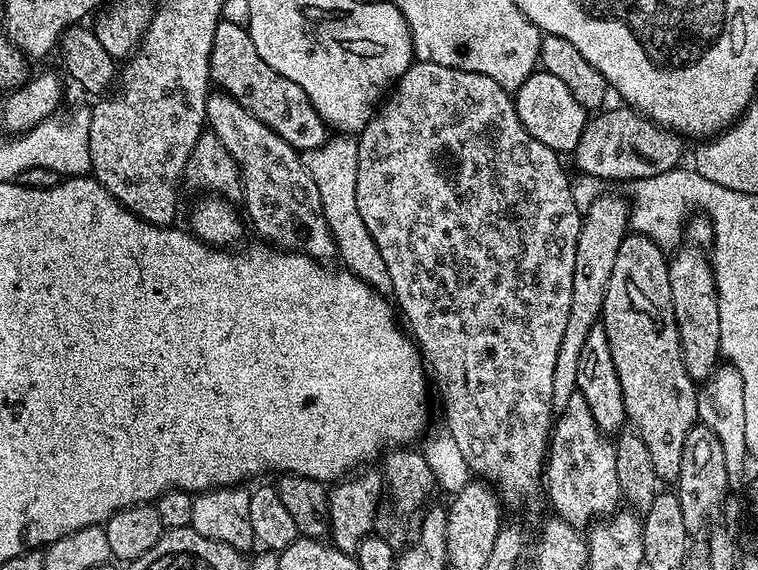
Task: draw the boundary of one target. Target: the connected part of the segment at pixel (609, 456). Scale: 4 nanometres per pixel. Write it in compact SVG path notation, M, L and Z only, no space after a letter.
M575 398L555 417L546 461L546 492L557 517L577 526L588 526L605 516L612 515L621 507L622 497L618 486L618 469L614 463L615 443L594 422L590 406Z

